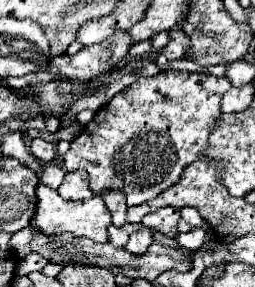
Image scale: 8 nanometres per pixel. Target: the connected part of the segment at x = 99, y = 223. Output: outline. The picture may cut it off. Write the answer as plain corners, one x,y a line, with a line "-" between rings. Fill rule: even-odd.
40,184
38,190
38,208
32,218
32,226
42,230
44,234
60,234
60,232
72,232
74,236
86,236
94,242
108,242
108,226
112,224
112,218
108,214
108,208
100,196
94,196
84,202
66,202
56,190

